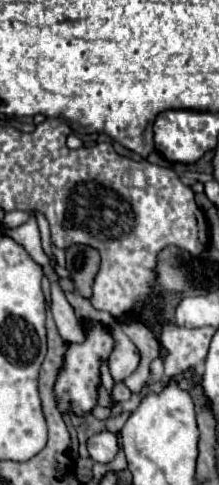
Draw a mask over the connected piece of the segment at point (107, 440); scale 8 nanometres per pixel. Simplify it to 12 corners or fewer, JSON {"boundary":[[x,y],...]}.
{"boundary":[[108,430],[88,438],[90,458],[108,464],[116,452],[116,436]]}

